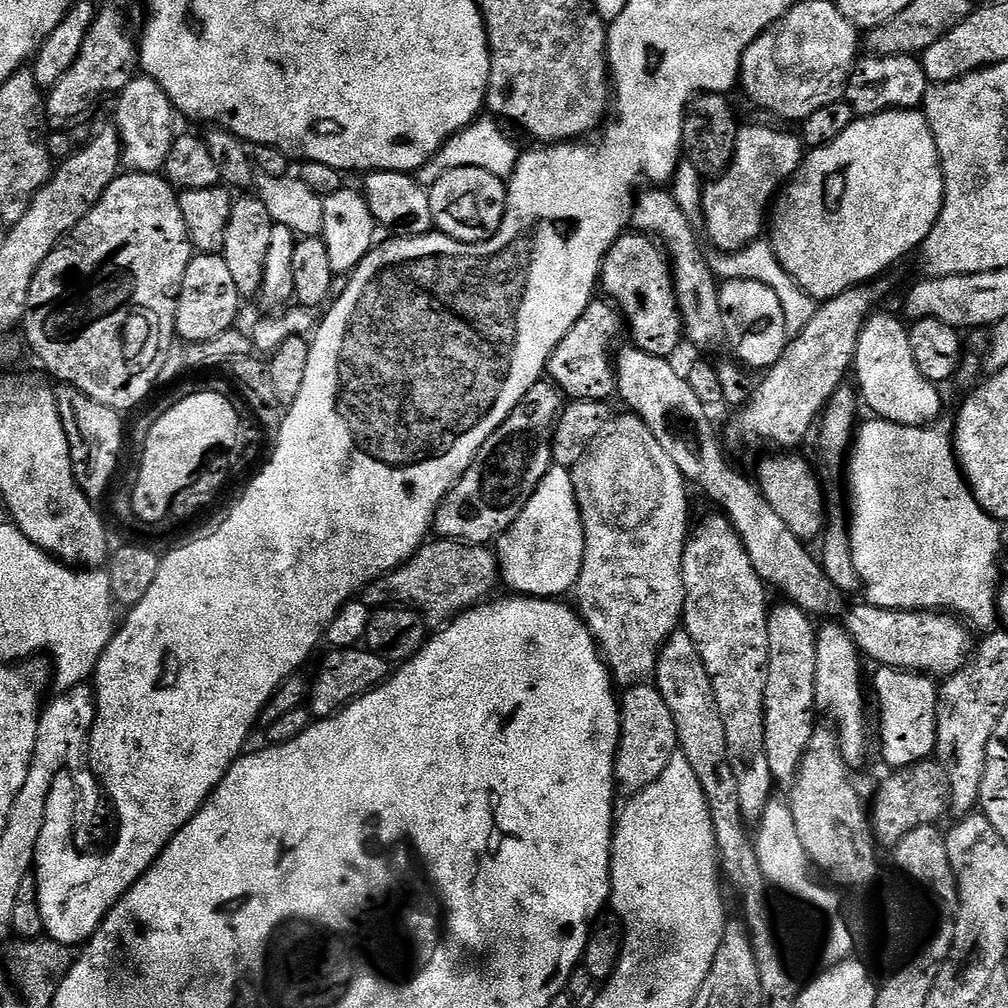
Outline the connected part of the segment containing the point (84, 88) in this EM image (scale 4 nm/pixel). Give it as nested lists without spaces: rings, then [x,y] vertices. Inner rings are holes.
[[[101,7],[96,13],[96,21],[82,42],[82,54],[74,58],[74,66],[47,93],[48,127],[64,128],[72,124],[83,112],[88,112],[103,96],[118,94],[138,72],[138,44],[128,33],[128,20],[120,8]]]

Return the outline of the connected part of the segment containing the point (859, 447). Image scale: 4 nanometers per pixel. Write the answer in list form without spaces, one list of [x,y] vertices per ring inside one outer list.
[[[868,418],[865,424],[863,421],[859,425],[846,465],[846,492],[852,495],[850,527],[854,566],[863,584],[863,595],[868,595],[865,596],[867,603],[876,608],[943,610],[948,614],[962,614],[973,629],[992,630],[998,624],[996,597],[1002,579],[1002,524],[978,506],[956,461],[953,425],[944,423],[911,428]]]

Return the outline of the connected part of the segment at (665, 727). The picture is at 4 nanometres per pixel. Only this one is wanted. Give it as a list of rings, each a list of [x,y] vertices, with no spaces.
[[[655,683],[633,684],[625,692],[628,693],[622,696],[619,701],[620,749],[616,752],[616,782],[623,791],[625,788],[628,794],[635,794],[653,784],[662,774],[662,770],[666,770],[666,766],[670,766],[670,762],[678,754],[678,745],[674,730],[674,718],[670,715],[670,706],[666,706],[666,702],[659,690],[656,689]]]

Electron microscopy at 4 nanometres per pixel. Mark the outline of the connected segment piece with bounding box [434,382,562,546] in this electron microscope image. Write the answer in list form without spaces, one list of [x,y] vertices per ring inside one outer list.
[[[550,382],[535,384],[522,398],[518,407],[506,418],[501,428],[482,446],[482,450],[474,458],[474,462],[466,470],[466,474],[450,491],[436,511],[434,532],[437,537],[445,540],[459,540],[462,544],[491,545],[511,527],[513,522],[522,514],[526,502],[538,490],[538,482],[546,478],[553,468],[552,458],[552,429],[556,427],[562,411],[561,393]]]

